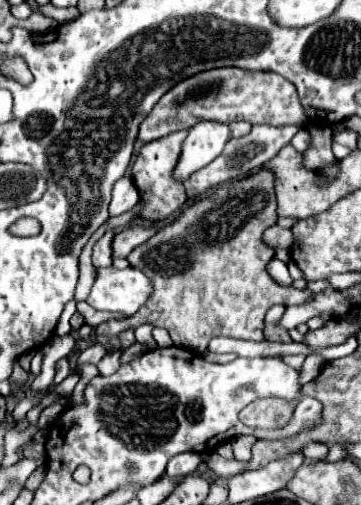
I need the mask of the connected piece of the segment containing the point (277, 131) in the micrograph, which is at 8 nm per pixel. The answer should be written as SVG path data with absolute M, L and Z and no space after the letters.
M286 124L286 126L252 126L252 132L248 136L242 136L242 138L230 138L230 142L226 144L224 152L214 160L210 162L208 166L204 166L202 170L194 172L186 182L186 192L188 192L188 198L196 198L198 194L206 192L208 188L214 188L218 184L224 184L224 182L230 182L230 180L238 180L238 178L244 178L252 172L256 172L258 168L262 168L268 160L272 160L282 146L290 144L290 140L294 138L294 134L300 130L300 126L296 124Z

